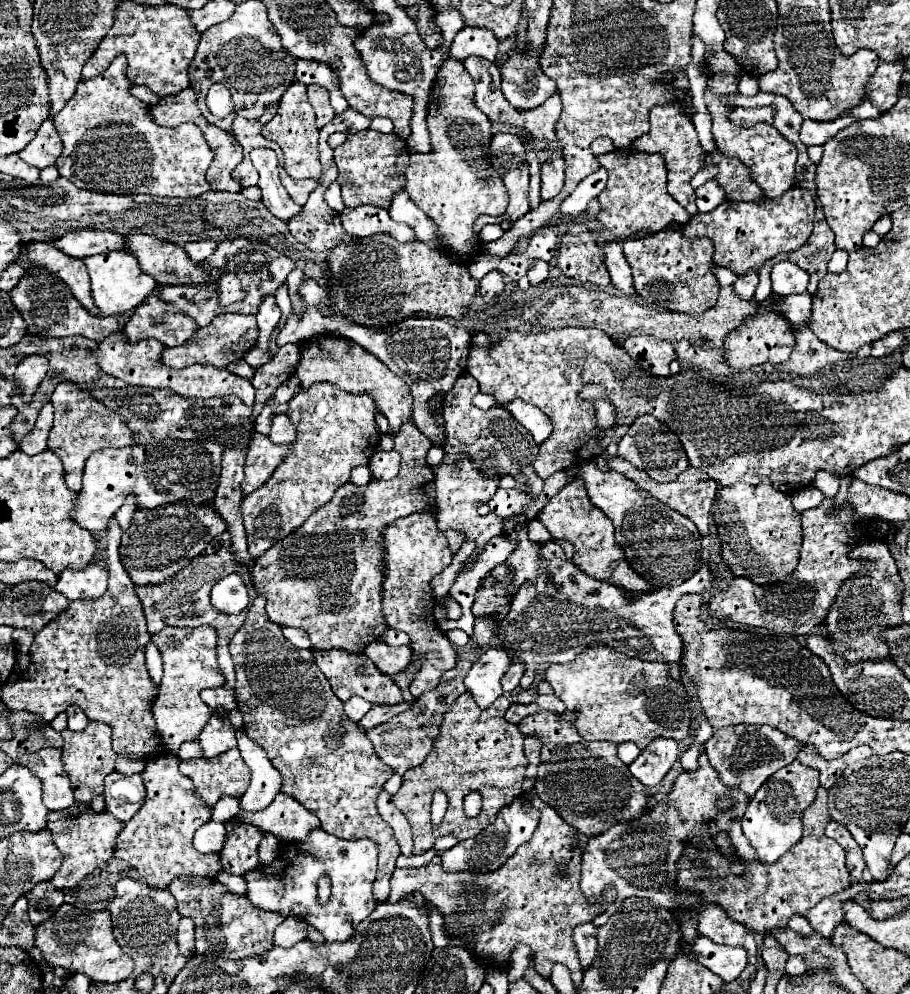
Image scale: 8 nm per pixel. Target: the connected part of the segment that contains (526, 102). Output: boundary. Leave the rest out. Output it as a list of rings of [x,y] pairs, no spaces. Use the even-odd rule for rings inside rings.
[[[526,43],[514,49],[506,61],[500,63],[502,93],[516,109],[528,111],[542,105],[556,93],[556,85],[540,69],[540,57],[522,57]]]

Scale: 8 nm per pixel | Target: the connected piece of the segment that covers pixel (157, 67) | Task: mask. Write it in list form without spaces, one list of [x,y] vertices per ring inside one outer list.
[[[122,1],[116,9],[116,23],[86,61],[82,69],[82,79],[90,79],[108,69],[108,65],[118,55],[128,59],[128,79],[136,85],[146,85],[158,97],[168,97],[186,89],[188,83],[188,65],[194,59],[194,53],[200,43],[200,33],[194,29],[186,9],[176,5],[140,5],[134,1]]]

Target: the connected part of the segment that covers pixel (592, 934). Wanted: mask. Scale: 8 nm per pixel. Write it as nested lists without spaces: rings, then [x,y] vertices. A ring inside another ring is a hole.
[[[582,923],[582,925],[578,925],[574,929],[574,943],[576,943],[578,955],[580,955],[582,969],[590,967],[592,961],[594,961],[594,957],[596,957],[596,947],[598,947],[594,923]]]

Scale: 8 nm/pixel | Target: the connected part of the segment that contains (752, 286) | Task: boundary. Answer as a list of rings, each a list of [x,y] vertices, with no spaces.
[[[752,269],[750,273],[746,275],[740,275],[738,281],[732,285],[736,289],[736,293],[742,297],[742,299],[752,299],[754,297],[754,291],[758,287],[758,271]]]

